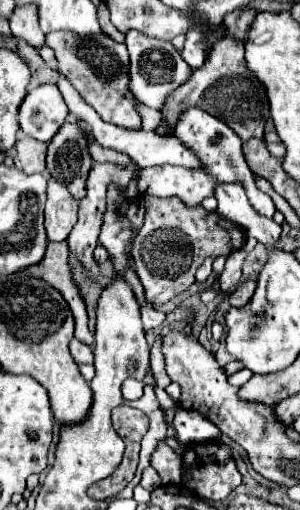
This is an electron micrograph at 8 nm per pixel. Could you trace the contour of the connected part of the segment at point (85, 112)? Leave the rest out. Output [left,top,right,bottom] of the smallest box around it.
[18,38,200,168]

